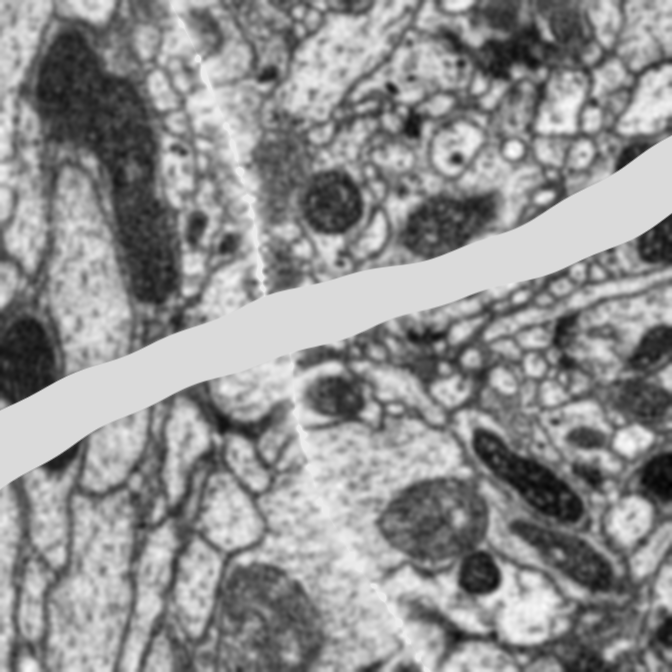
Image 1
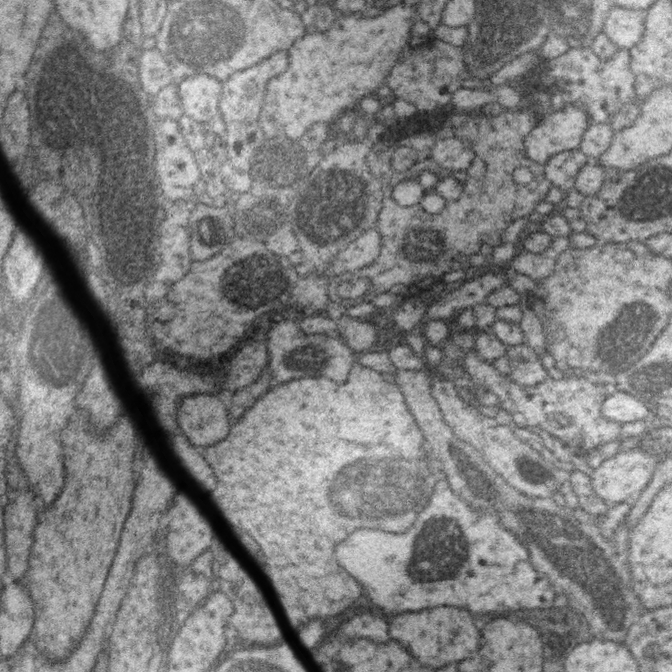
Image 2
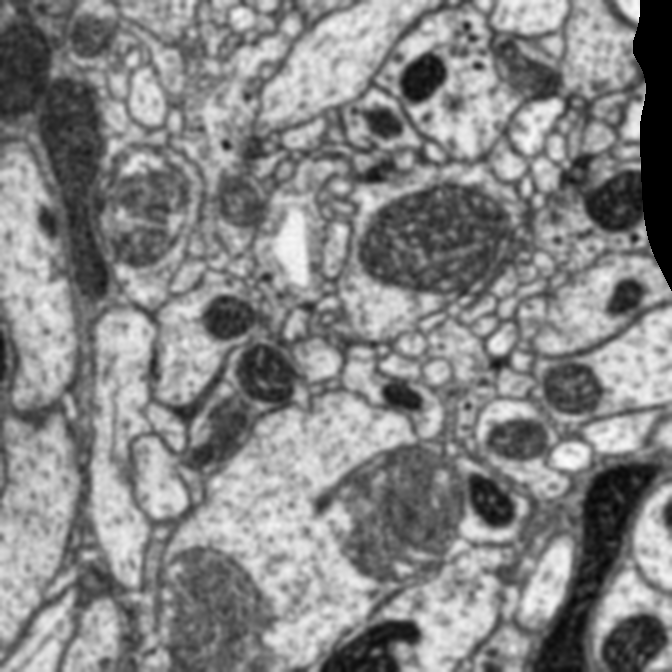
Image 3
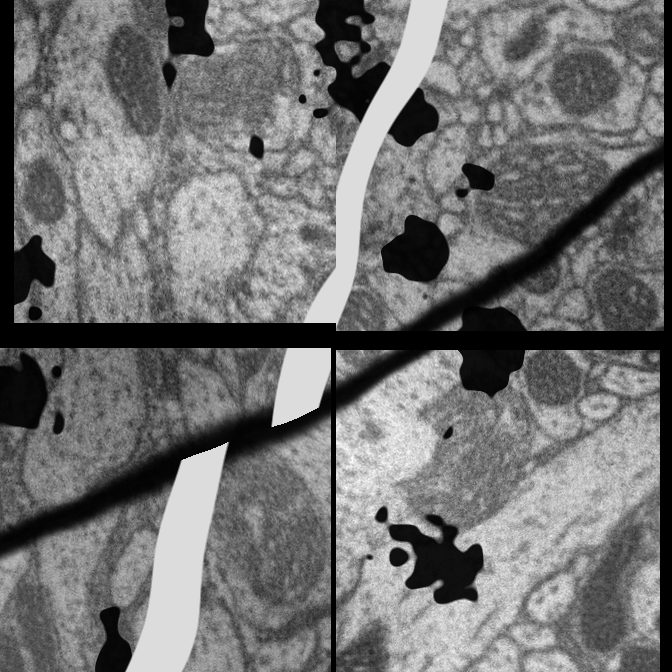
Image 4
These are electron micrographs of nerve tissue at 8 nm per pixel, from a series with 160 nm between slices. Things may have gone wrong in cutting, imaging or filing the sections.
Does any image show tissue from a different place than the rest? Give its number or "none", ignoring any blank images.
none

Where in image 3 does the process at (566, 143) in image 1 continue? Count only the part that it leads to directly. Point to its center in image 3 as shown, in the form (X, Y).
(507, 165)

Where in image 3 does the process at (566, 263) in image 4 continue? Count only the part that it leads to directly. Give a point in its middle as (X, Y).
(475, 370)

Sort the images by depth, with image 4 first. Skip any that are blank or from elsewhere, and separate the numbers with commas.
4, 3, 1, 2

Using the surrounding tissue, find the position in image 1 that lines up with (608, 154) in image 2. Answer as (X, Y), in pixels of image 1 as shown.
(594, 142)

